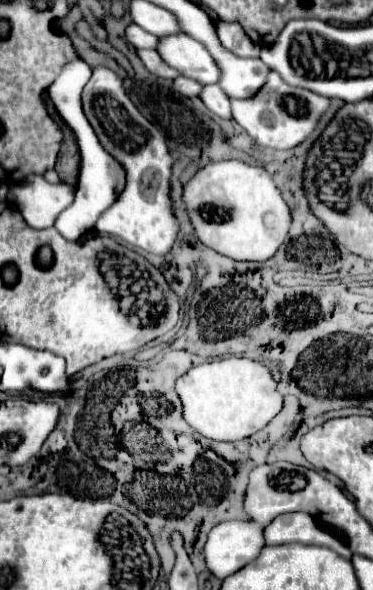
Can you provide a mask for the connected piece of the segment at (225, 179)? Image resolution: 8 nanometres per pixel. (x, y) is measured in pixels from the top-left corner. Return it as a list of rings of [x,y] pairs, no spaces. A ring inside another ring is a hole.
[[[219,161],[199,169],[185,185],[183,201],[197,237],[213,251],[235,261],[271,259],[291,227],[289,205],[273,177],[263,167],[253,167],[243,161]]]

